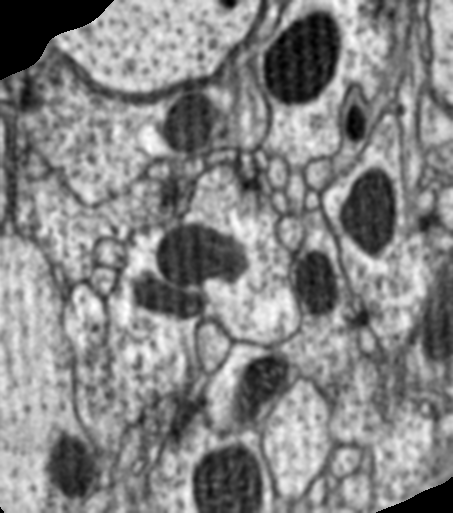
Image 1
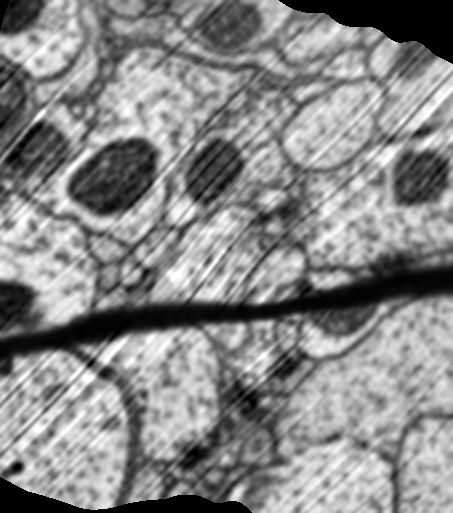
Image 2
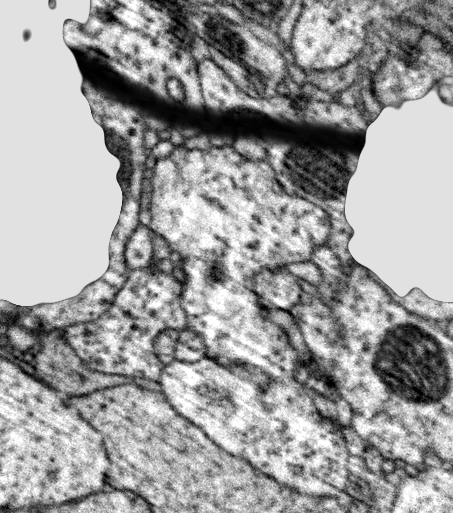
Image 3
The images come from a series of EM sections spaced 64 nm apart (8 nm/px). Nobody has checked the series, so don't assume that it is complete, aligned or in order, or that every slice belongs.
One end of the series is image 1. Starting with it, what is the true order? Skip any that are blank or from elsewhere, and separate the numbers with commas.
1, 3, 2

